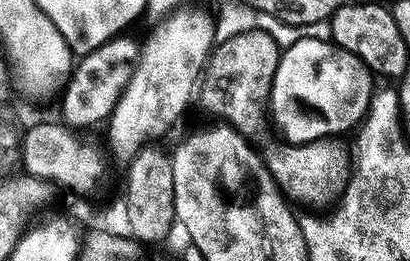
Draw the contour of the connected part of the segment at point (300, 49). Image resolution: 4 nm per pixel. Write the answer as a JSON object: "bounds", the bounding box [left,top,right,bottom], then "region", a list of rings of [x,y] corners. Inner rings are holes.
{"bounds":[268,40,375,146],"region":[[[297,40],[289,49],[286,47],[273,75],[268,111],[272,123],[274,120],[281,127],[293,146],[337,138],[348,128],[356,129],[369,111],[369,99],[375,95],[374,73],[358,56],[325,40]]]}

